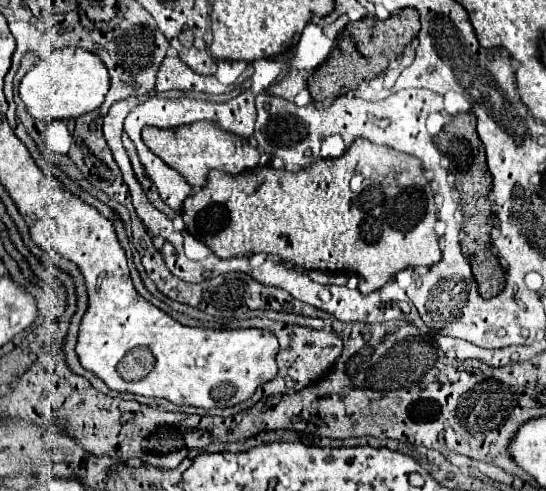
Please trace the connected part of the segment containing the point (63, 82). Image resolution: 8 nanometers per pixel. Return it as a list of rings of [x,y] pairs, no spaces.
[[[55,49],[47,59],[41,59],[19,85],[19,97],[27,113],[41,121],[67,121],[99,109],[109,91],[109,73],[97,55],[85,49]]]

